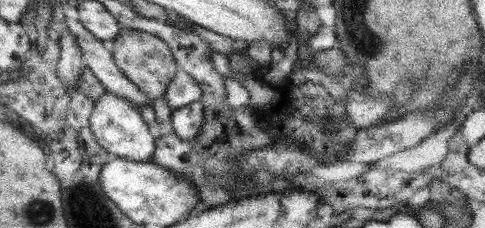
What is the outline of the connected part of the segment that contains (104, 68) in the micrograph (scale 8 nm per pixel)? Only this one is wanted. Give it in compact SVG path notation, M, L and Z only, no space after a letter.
M65 17L63 26L78 43L84 68L98 79L106 92L117 95L138 108L143 104L151 105L149 99L116 68L111 53L106 51L102 43L92 37L80 22Z

